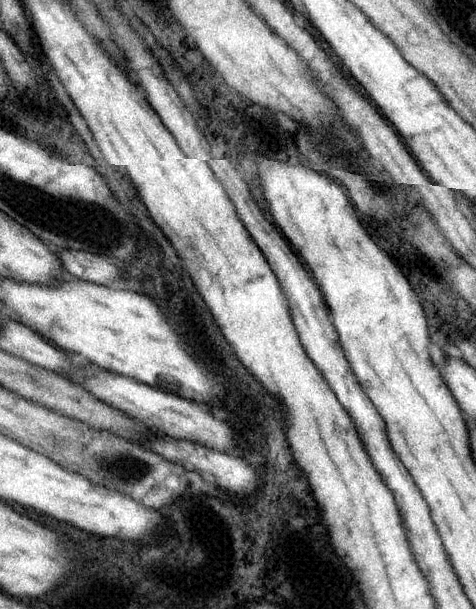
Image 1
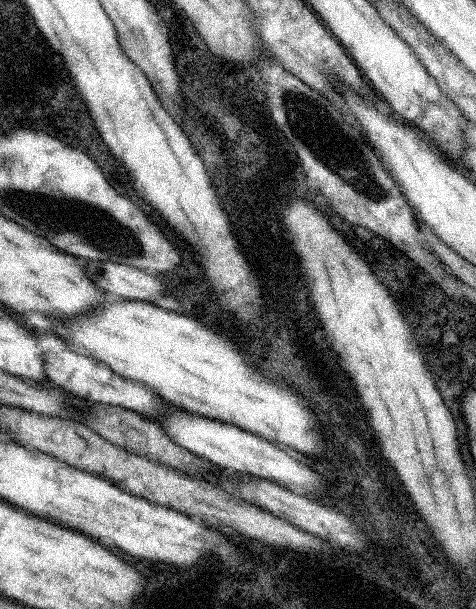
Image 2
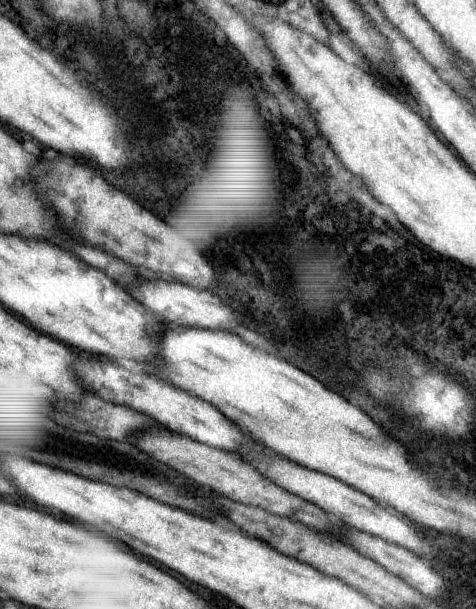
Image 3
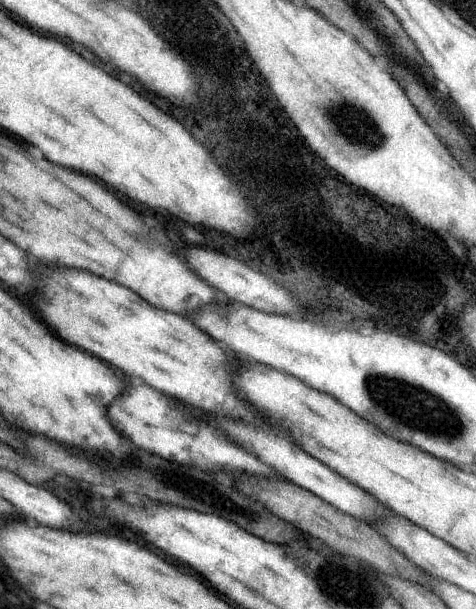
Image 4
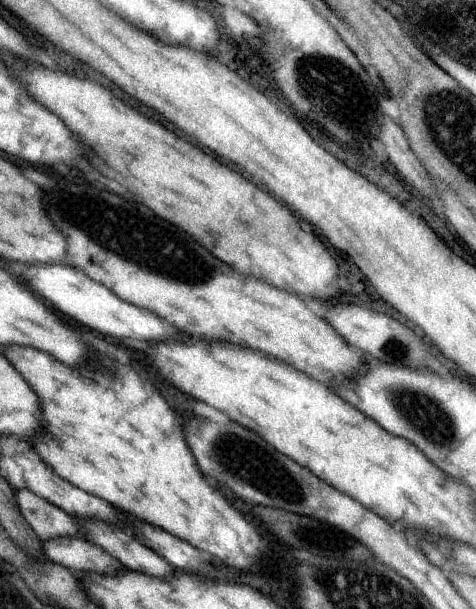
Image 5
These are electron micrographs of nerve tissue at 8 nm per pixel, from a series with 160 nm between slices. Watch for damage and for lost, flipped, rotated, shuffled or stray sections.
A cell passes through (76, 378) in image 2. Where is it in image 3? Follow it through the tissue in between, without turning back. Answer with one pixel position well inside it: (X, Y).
(181, 413)

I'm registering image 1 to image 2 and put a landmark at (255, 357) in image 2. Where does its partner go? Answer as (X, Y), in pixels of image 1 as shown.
(264, 357)

